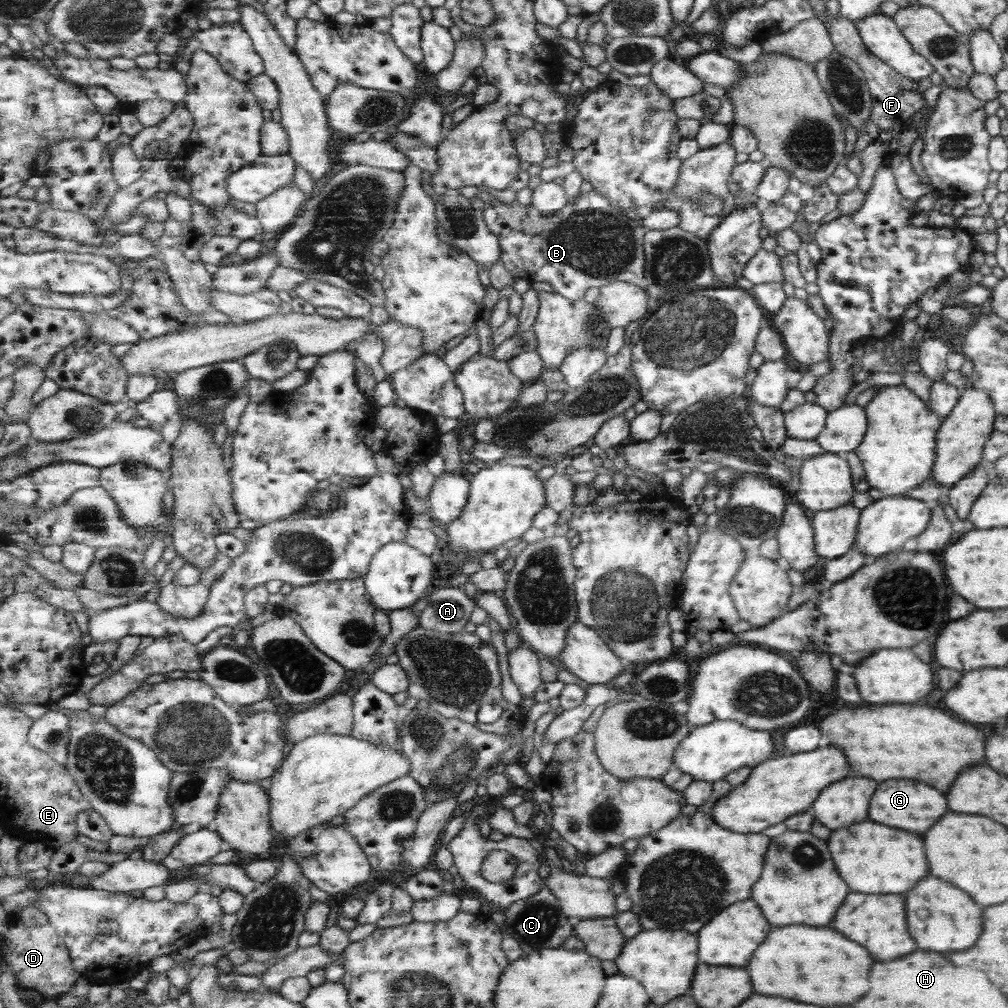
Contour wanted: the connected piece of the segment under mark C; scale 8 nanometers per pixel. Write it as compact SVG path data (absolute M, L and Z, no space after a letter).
M548 887L537 892L535 896L514 902L510 907L500 909L506 923L502 930L510 934L521 946L524 954L539 952L541 948L559 948L574 932L574 920L561 908L559 899Z

